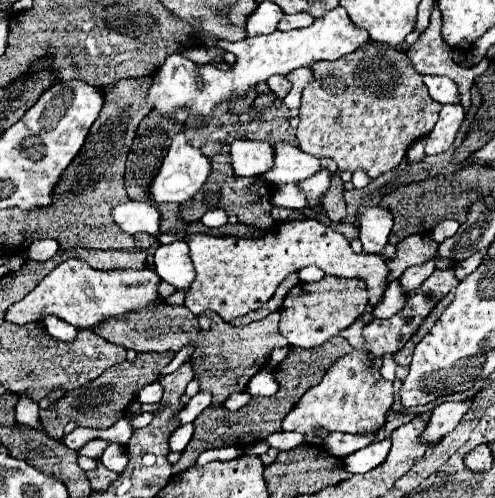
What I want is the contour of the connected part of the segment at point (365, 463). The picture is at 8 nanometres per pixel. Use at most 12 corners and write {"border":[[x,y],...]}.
{"border":[[390,438],[373,441],[346,458],[352,474],[380,466],[391,448]]}

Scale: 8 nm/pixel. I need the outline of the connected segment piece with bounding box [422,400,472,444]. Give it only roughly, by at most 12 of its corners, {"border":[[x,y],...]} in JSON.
{"border":[[472,400],[442,402],[432,410],[422,440],[442,440],[458,426]]}

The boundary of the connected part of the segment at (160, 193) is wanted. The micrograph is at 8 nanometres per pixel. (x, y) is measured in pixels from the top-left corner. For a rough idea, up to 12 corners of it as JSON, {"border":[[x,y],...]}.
{"border":[[174,136],[148,194],[182,204],[204,186],[210,160]]}

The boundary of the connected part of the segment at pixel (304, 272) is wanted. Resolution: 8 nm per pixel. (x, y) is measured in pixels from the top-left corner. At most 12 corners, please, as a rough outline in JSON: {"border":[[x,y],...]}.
{"border":[[318,266],[298,270],[302,282],[318,282],[324,272]]}

